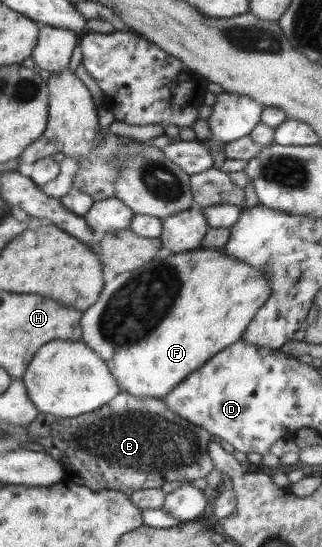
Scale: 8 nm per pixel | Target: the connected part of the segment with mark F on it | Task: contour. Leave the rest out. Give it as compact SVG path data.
M200 248L192 250L192 252L182 252L182 254L164 253L139 266L136 270L115 275L112 281L104 285L104 292L102 292L100 300L82 314L82 320L80 320L82 340L106 362L112 376L116 378L118 386L122 388L121 392L130 392L132 396L138 396L138 398L162 399L162 396L166 396L170 390L174 390L174 386L178 386L193 370L198 370L204 366L205 362L208 362L209 358L242 339L246 327L254 319L256 311L268 301L270 293L272 293L272 288L269 286L268 276L262 270L248 266L246 262L230 258L224 250Z

